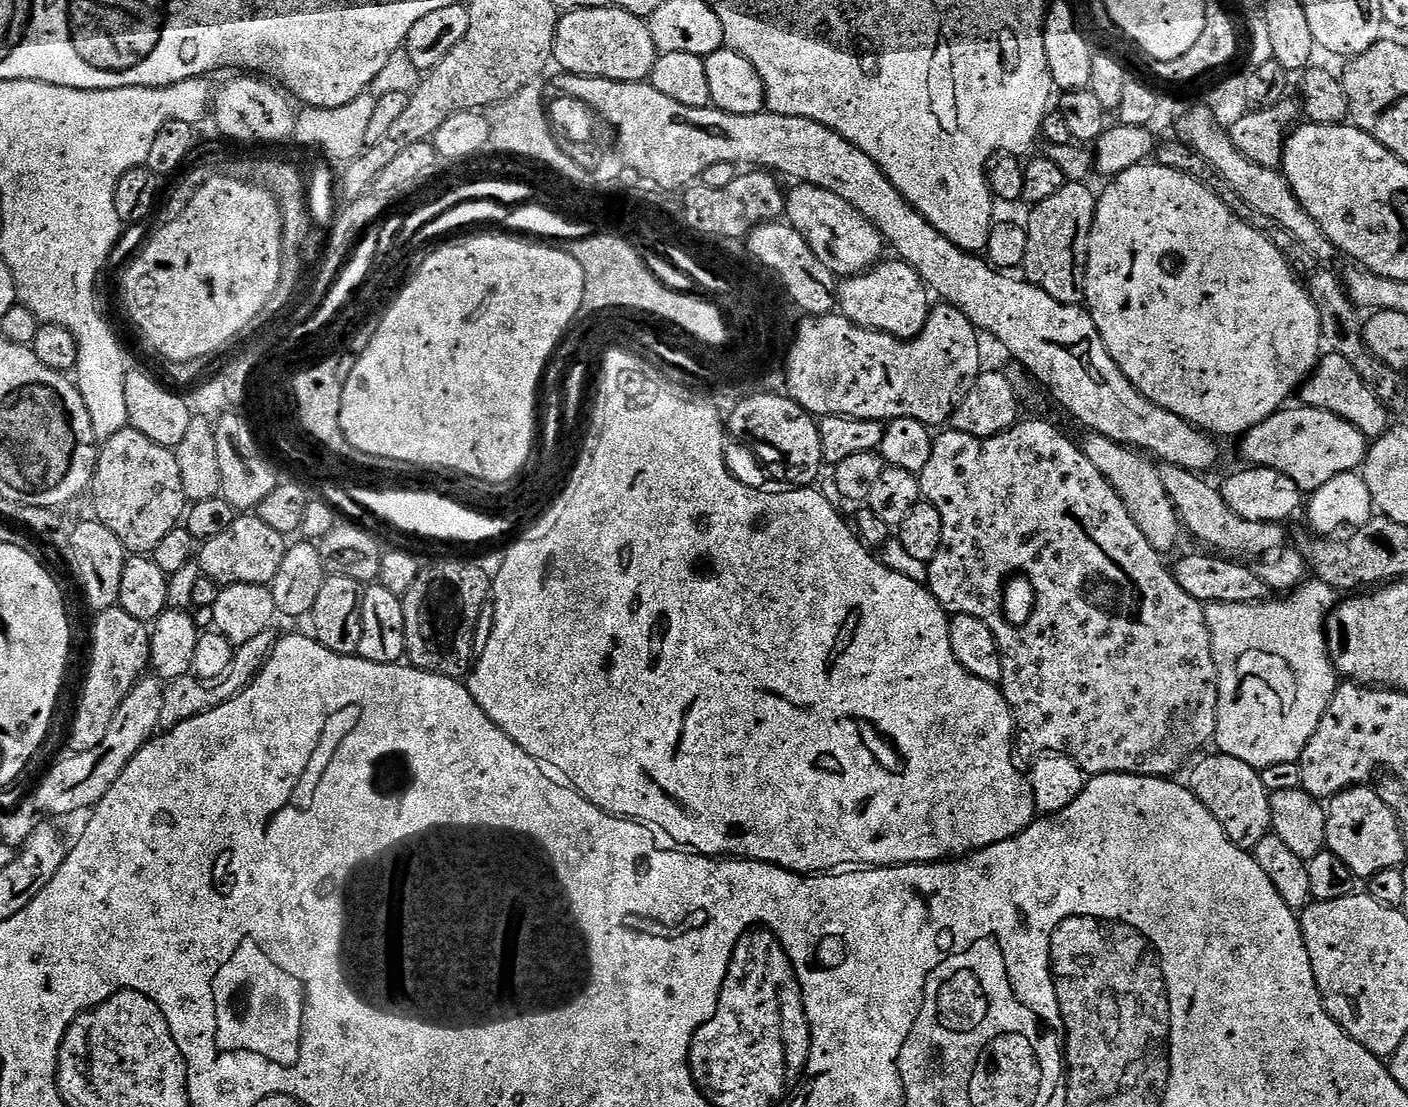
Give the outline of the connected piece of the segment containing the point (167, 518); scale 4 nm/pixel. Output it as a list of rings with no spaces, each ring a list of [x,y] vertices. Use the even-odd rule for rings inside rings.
[[[125,426],[118,431],[115,431],[108,440],[108,445],[103,445],[101,452],[98,456],[97,461],[97,475],[98,475],[98,484],[100,480],[100,486],[102,488],[102,492],[100,494],[100,508],[102,510],[102,514],[100,514],[101,521],[104,525],[107,526],[111,532],[119,538],[122,543],[124,543],[125,549],[129,553],[132,554],[152,554],[155,553],[156,547],[160,542],[162,542],[162,538],[166,538],[166,534],[170,534],[173,532],[175,528],[185,519],[186,509],[189,507],[190,501],[188,499],[187,494],[184,492],[184,486],[182,484],[182,470],[178,466],[178,462],[176,461],[176,454],[173,449],[163,448],[158,442],[154,442],[150,438],[146,438],[146,434],[142,434],[138,431],[138,429],[133,428],[131,426]]]

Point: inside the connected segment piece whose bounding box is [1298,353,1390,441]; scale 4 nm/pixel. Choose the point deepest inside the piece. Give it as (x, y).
(1334, 386)

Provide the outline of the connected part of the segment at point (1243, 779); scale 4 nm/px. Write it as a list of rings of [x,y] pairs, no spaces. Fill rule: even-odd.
[[[1215,755],[1208,756],[1205,760],[1197,759],[1191,765],[1192,777],[1186,780],[1187,787],[1199,798],[1202,806],[1206,806],[1206,810],[1210,810],[1210,814],[1218,818],[1229,840],[1245,850],[1256,848],[1258,842],[1262,842],[1262,838],[1266,838],[1273,831],[1270,791],[1263,784],[1263,778],[1257,769],[1238,758]]]

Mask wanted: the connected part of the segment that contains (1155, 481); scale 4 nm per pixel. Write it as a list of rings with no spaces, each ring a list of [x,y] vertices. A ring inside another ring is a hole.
[[[1088,434],[1085,437],[1085,440],[1082,440],[1082,447],[1090,462],[1094,462],[1096,469],[1108,479],[1110,486],[1120,495],[1120,501],[1134,518],[1138,530],[1146,534],[1150,546],[1154,546],[1161,554],[1167,554],[1176,540],[1178,517],[1176,507],[1166,494],[1166,486],[1162,486],[1159,467],[1139,451],[1129,450],[1125,445],[1116,444],[1110,438],[1095,434]]]

